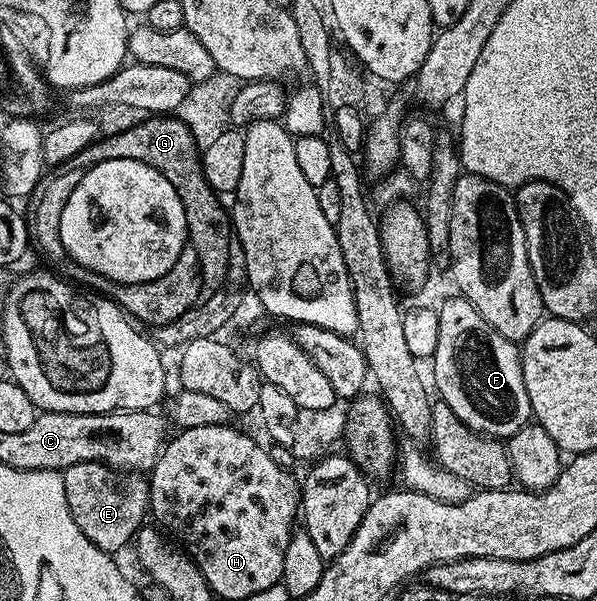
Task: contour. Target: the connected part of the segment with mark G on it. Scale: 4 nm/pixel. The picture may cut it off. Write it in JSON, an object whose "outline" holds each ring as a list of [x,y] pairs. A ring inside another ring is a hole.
{"outline":[[[148,115],[137,125],[128,125],[121,133],[112,133],[109,137],[101,136],[87,145],[81,153],[74,155],[73,166],[91,167],[110,159],[134,159],[157,169],[178,191],[182,207],[186,211],[188,228],[188,245],[194,251],[196,262],[200,265],[200,283],[205,294],[218,291],[228,279],[230,247],[234,244],[232,219],[226,205],[223,205],[221,194],[215,193],[206,183],[202,171],[201,146],[186,123],[175,115]]]}

